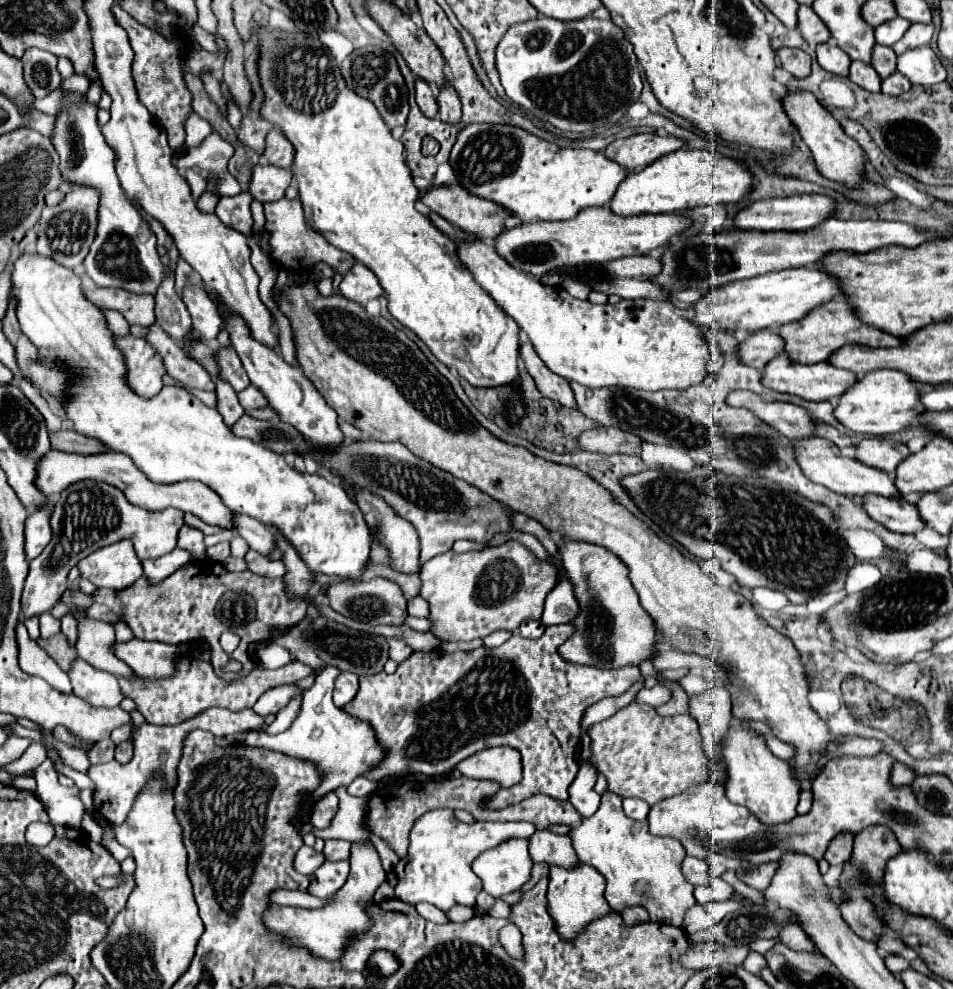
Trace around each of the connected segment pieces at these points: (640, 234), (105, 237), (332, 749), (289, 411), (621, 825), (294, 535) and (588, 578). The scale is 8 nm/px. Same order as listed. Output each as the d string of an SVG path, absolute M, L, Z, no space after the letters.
M609 206L581 210L571 220L561 222L535 222L521 224L499 234L497 252L501 258L523 272L543 276L555 268L563 266L581 266L589 262L611 262L625 256L641 256L655 248L667 248L673 236L683 234L693 226L693 220L671 212L671 214L637 214L637 216L619 216Z
M69 96L67 102L67 110L57 118L55 124L55 138L51 138L57 154L61 156L59 170L65 180L95 186L101 190L97 236L85 258L87 276L101 288L121 288L135 294L155 296L157 288L163 284L163 278L169 276L169 266L161 262L155 248L155 234L121 190L113 168L115 154L107 146L97 124L97 108L87 100L79 100L75 96Z
M325 666L315 674L315 684L303 692L303 706L299 718L281 734L267 734L261 730L251 730L243 734L235 734L233 742L245 744L245 746L263 746L269 750L277 750L295 758L313 760L319 764L319 772L323 774L321 786L315 790L315 800L323 798L325 794L333 792L339 786L347 786L351 780L367 772L371 766L375 766L383 758L381 746L375 742L373 730L365 726L365 722L359 722L357 718L349 718L341 708L337 708L331 700L333 694L333 682L339 676L339 668Z
M227 310L227 314L223 314L223 322L229 332L231 344L237 352L243 368L247 370L251 384L255 384L259 390L263 390L263 394L269 400L269 406L273 410L277 410L279 418L283 422L293 424L315 446L335 446L335 444L343 442L343 434L337 426L335 410L331 410L331 406L327 406L327 402L323 402L323 396L315 390L315 386L311 386L311 382L303 376L303 372L297 368L291 368L277 350L257 342L251 336L251 330L247 330L247 322L239 314Z
M605 792L599 810L585 818L581 826L569 832L573 848L581 862L595 866L607 880L605 900L617 912L631 906L643 906L651 922L683 926L685 912L697 904L693 884L687 882L681 862L685 848L679 840L669 836L651 836L647 820L637 822L623 812L623 798L615 792Z
M25 252L13 262L11 282L11 296L17 302L15 314L21 332L39 350L37 362L47 368L61 364L67 368L67 372L71 372L63 398L63 412L73 424L75 432L99 440L107 450L127 454L133 464L157 484L197 480L205 486L211 486L211 490L215 490L223 504L231 510L279 528L313 574L339 576L345 580L363 578L371 548L369 526L359 506L349 500L337 482L319 474L301 474L289 468L281 454L275 454L249 438L235 436L223 422L217 408L205 406L181 386L165 386L153 398L135 394L127 384L127 364L123 352L115 346L115 334L109 330L103 312L85 298L81 290L81 278L73 270L61 266L49 256Z
M589 542L559 544L561 564L575 584L579 600L579 616L573 620L577 632L561 646L563 658L569 662L595 664L601 668L619 668L625 664L639 664L655 650L655 622L641 608L635 588L629 582L627 566L607 548Z

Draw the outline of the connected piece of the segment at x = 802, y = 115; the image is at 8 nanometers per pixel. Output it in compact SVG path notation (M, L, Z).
M797 88L793 92L791 90L787 92L787 96L783 98L783 108L789 120L793 122L793 126L799 130L801 140L811 150L819 172L829 180L843 182L847 186L857 186L861 182L861 172L863 172L863 150L853 138L849 138L843 132L839 122L821 106L821 102L809 90Z

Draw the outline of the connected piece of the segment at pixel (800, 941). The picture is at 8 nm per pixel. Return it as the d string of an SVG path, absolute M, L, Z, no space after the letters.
M785 926L783 934L779 936L783 944L787 944L791 950L799 950L799 952L819 952L815 948L815 942L811 942L811 938L807 938L807 934L803 934L803 930L799 926Z

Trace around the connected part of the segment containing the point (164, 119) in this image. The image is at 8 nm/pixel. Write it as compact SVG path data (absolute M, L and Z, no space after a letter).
M117 4L111 8L111 12L113 12L117 24L127 32L131 48L135 52L133 80L135 80L135 90L137 90L139 102L165 128L171 150L179 152L185 144L185 120L193 112L193 106L191 106L193 96L187 90L185 72L183 72L183 52L187 50L187 40L183 40L181 34L175 34L175 38L165 38L159 30L139 24Z

